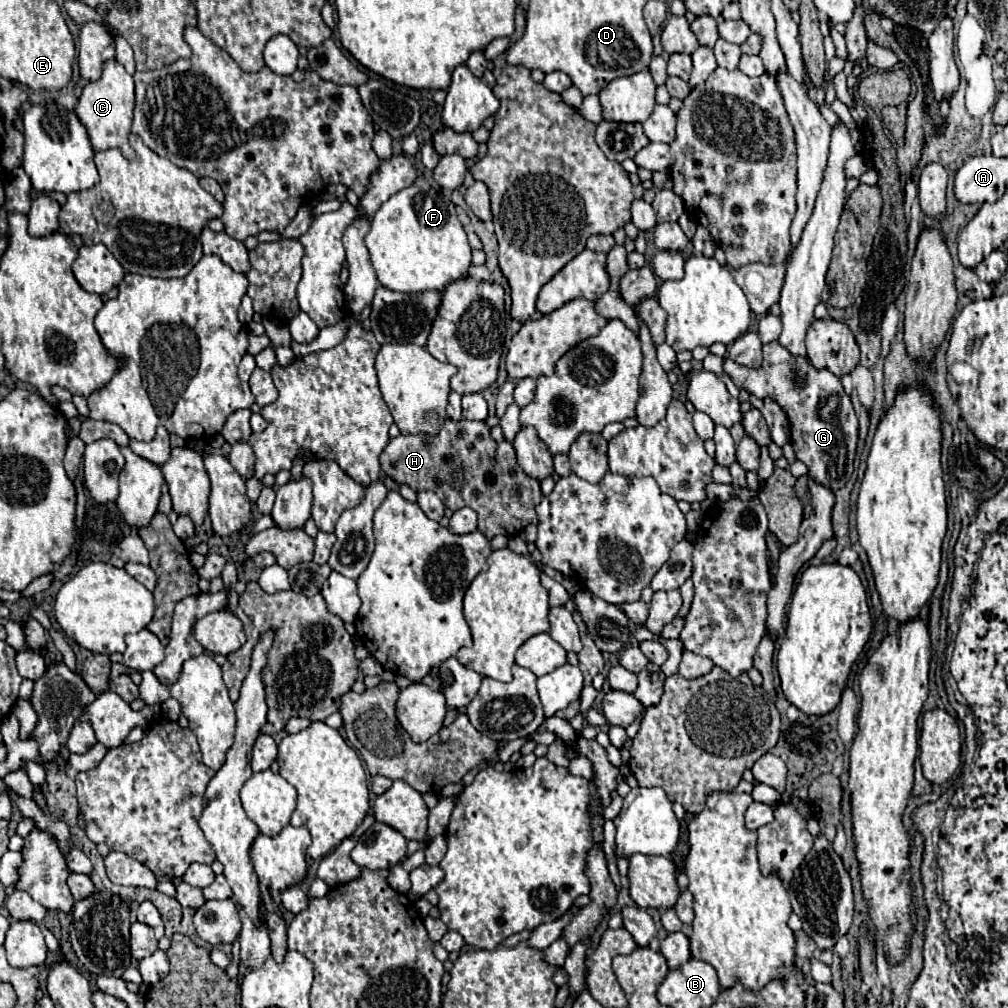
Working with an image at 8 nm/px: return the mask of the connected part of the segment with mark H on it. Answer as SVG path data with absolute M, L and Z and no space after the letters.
M446 419L438 435L418 433L418 435L392 437L380 455L380 465L382 465L382 471L400 485L408 485L414 491L424 491L424 489L434 491L436 495L440 495L442 503L450 511L472 507L478 513L478 531L488 539L492 539L494 535L510 537L514 533L520 533L526 525L538 521L534 507L542 499L540 481L522 471L522 467L516 461L516 451L512 443L494 441L490 437L490 427L484 421Z

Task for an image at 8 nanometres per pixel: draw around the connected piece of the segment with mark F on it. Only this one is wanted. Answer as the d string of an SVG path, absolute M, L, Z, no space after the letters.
M410 185L398 193L394 193L374 215L372 227L364 237L364 243L370 251L370 263L376 271L378 283L390 291L398 293L418 293L418 291L442 291L452 279L464 275L470 267L472 255L466 239L466 231L456 219L456 207L448 195L442 191L422 191L418 185Z

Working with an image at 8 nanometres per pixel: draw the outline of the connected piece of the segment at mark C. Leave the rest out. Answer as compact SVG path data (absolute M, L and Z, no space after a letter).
M110 59L102 65L102 77L82 89L80 101L76 105L76 115L88 131L94 151L118 147L126 159L132 159L134 151L128 143L132 109L134 109L134 79L132 75L126 73L126 69L116 59Z

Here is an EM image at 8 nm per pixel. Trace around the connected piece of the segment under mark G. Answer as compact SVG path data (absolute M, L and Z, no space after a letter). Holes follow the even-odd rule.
M778 341L764 345L764 363L760 369L740 367L732 359L724 361L724 371L736 383L736 387L746 389L748 393L764 399L772 397L788 413L792 425L792 447L796 457L808 467L808 477L814 481L838 491L846 485L854 469L856 443L858 443L858 419L852 409L850 397L844 393L842 383L830 371L816 371L806 359L796 363ZM792 371L804 371L806 385L796 387L792 383Z

